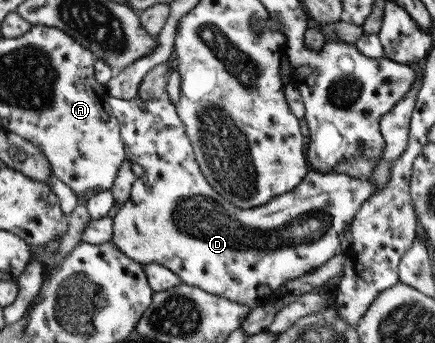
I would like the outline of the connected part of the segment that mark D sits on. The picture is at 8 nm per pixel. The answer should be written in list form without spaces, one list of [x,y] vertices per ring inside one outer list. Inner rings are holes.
[[[107,96],[107,103],[111,114],[114,115],[119,122],[120,136],[124,143],[125,155],[131,162],[136,162],[144,168],[145,173],[142,177],[138,177],[130,192],[130,199],[124,202],[124,205],[118,210],[118,214],[113,218],[113,235],[111,238],[113,246],[115,246],[122,254],[128,256],[132,260],[139,262],[140,264],[162,264],[168,270],[175,272],[182,283],[189,284],[213,295],[223,296],[225,299],[231,300],[235,303],[242,303],[245,305],[260,304],[262,302],[268,302],[273,300],[275,292],[289,280],[301,277],[305,272],[310,272],[312,269],[316,270],[319,266],[322,266],[328,259],[331,259],[334,255],[341,251],[340,241],[346,232],[346,228],[353,221],[354,215],[357,210],[362,206],[365,200],[368,200],[370,196],[378,194],[372,177],[368,178],[354,178],[347,174],[328,173],[324,174],[318,171],[309,170],[308,174],[300,181],[299,186],[296,186],[294,190],[289,191],[286,194],[282,194],[272,198],[266,204],[259,205],[253,209],[241,209],[234,206],[231,202],[221,198],[213,189],[211,184],[208,184],[206,177],[200,170],[199,164],[194,156],[194,151],[185,133],[183,122],[178,116],[175,104],[168,100],[142,100],[139,96],[136,96],[132,100],[122,100],[120,97]]]

